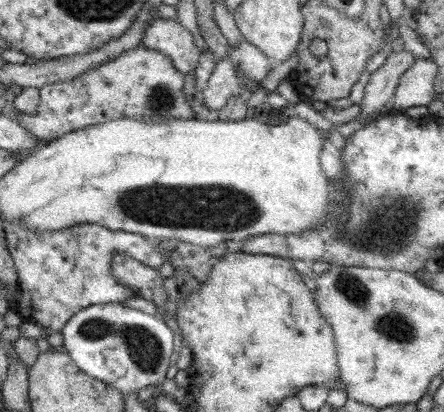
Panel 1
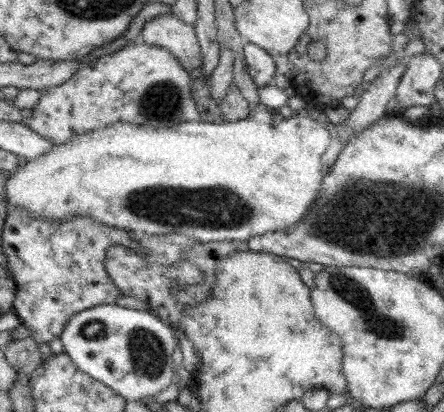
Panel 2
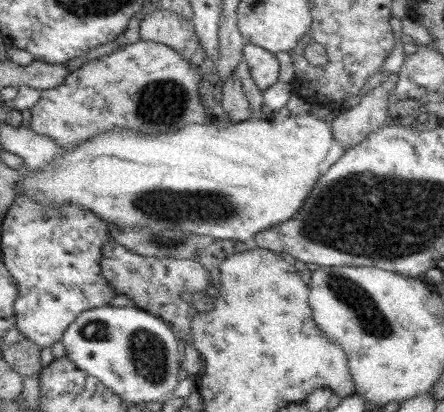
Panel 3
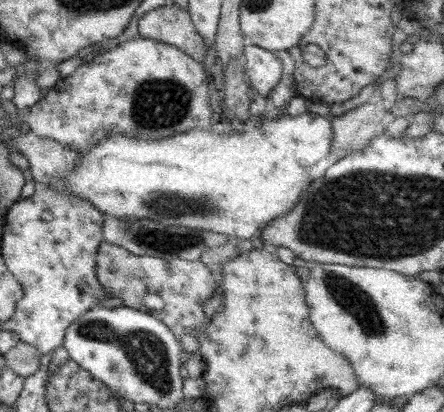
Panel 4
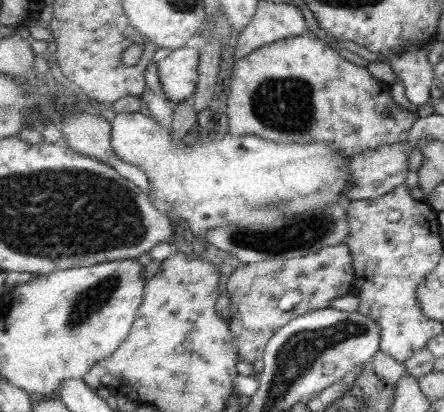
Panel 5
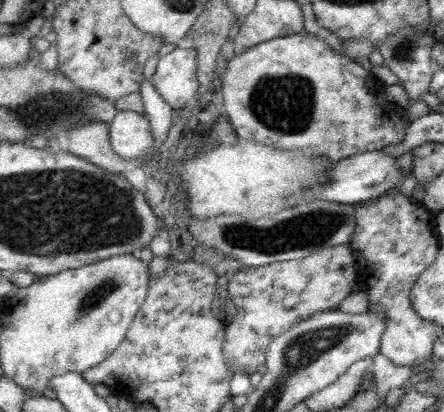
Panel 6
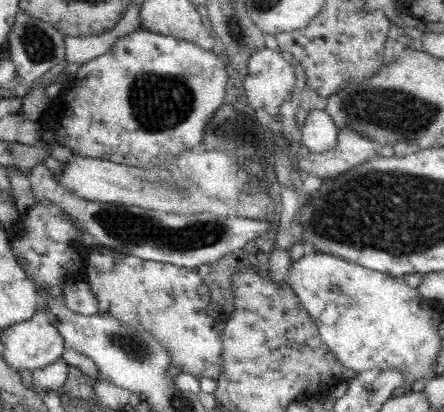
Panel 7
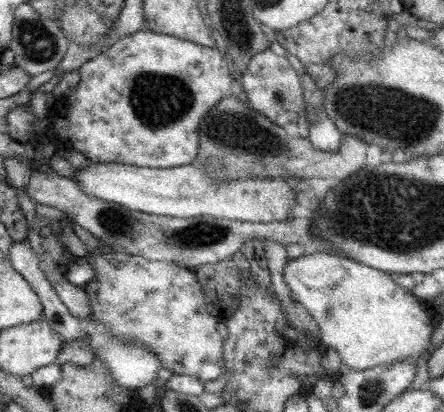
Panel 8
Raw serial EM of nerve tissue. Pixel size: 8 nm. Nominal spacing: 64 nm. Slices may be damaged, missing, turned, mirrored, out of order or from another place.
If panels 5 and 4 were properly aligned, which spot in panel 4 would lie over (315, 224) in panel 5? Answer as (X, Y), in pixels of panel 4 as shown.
(128, 224)

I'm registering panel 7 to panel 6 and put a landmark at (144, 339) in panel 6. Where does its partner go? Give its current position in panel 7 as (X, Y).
(299, 339)

